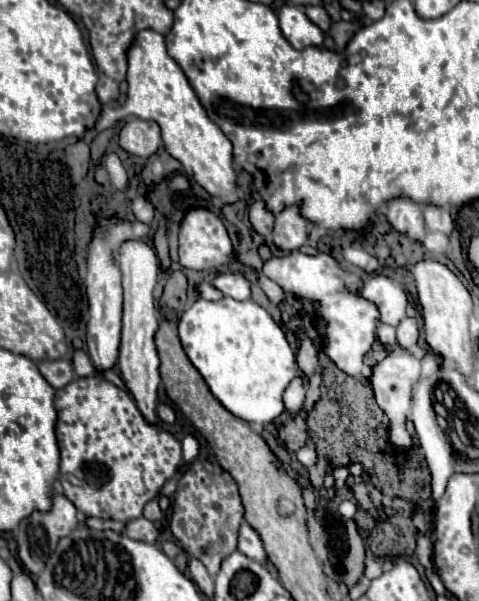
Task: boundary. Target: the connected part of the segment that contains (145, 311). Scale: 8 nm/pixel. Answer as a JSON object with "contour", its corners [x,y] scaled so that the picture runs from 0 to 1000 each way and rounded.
{"contour":[[[261,399],[244,416],[244,436],[257,456],[257,552],[248,579],[248,616],[303,699],[328,702],[324,672],[328,672],[328,646],[336,639],[336,619],[332,619],[336,599],[324,576],[332,519],[324,512],[319,479],[328,473],[328,456],[336,443],[324,416],[299,399]]]}

